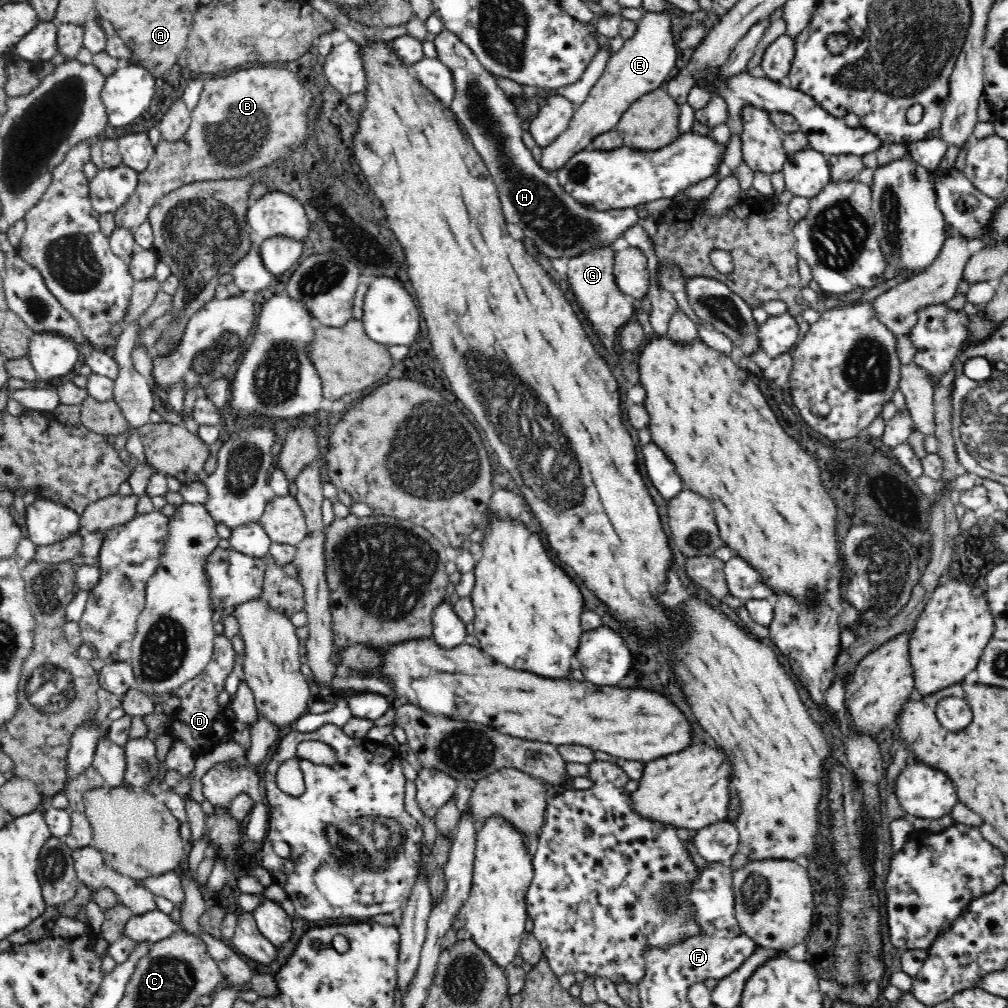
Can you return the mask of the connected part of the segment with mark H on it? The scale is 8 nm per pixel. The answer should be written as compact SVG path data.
M444 27L435 36L438 58L454 75L455 94L450 111L470 134L476 150L494 176L506 220L518 226L548 259L576 258L590 250L610 248L624 232L638 223L636 208L596 211L580 204L558 182L557 176L540 168L522 141L522 129L507 94L496 84L476 53L458 34Z

